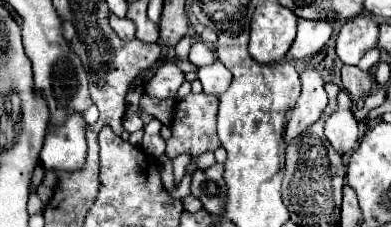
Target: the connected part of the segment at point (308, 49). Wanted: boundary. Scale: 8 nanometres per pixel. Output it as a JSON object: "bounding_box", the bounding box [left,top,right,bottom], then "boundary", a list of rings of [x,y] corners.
{"bounding_box":[287,17,335,59],"boundary":[[[325,17],[325,19],[299,19],[299,31],[297,39],[293,41],[287,57],[291,59],[305,59],[321,51],[321,47],[329,41],[333,33],[335,19]]]}

